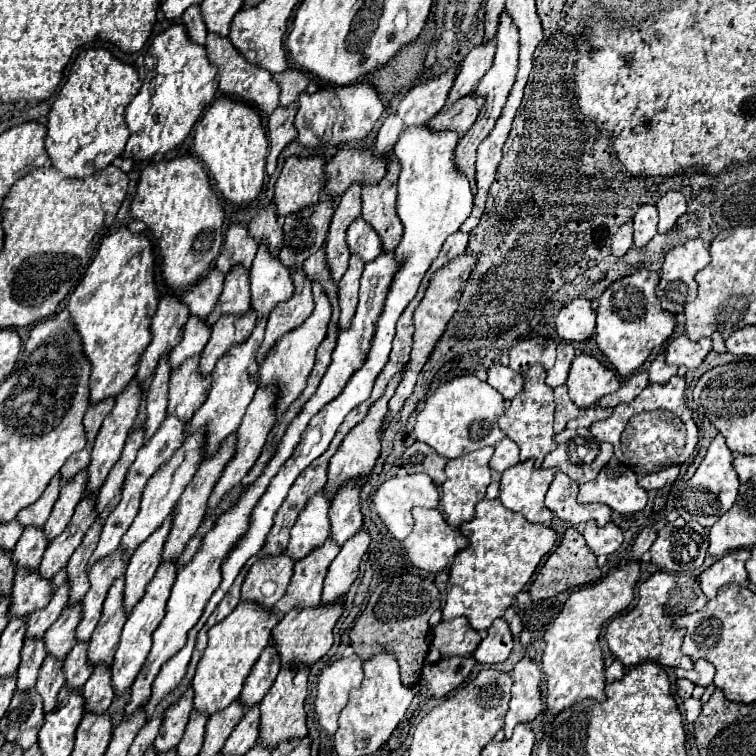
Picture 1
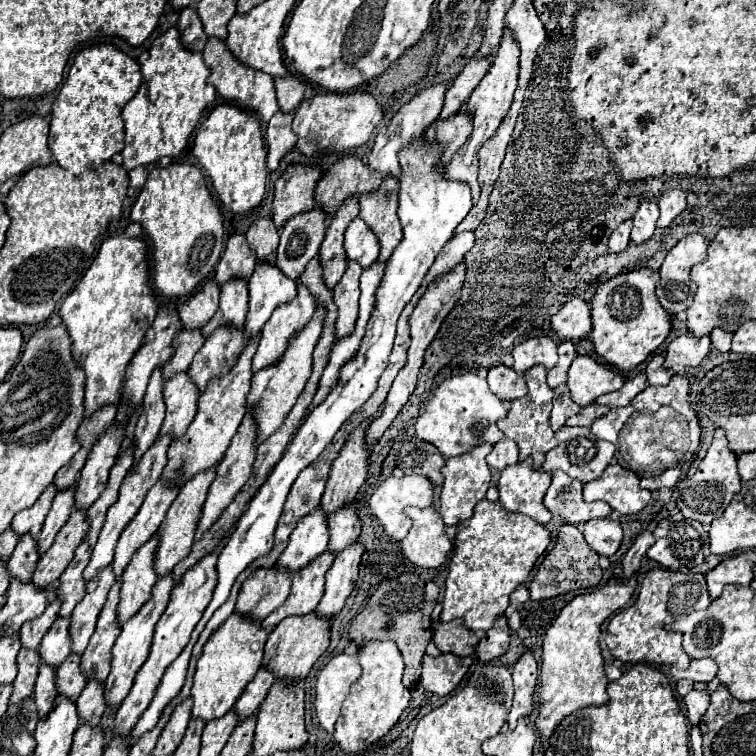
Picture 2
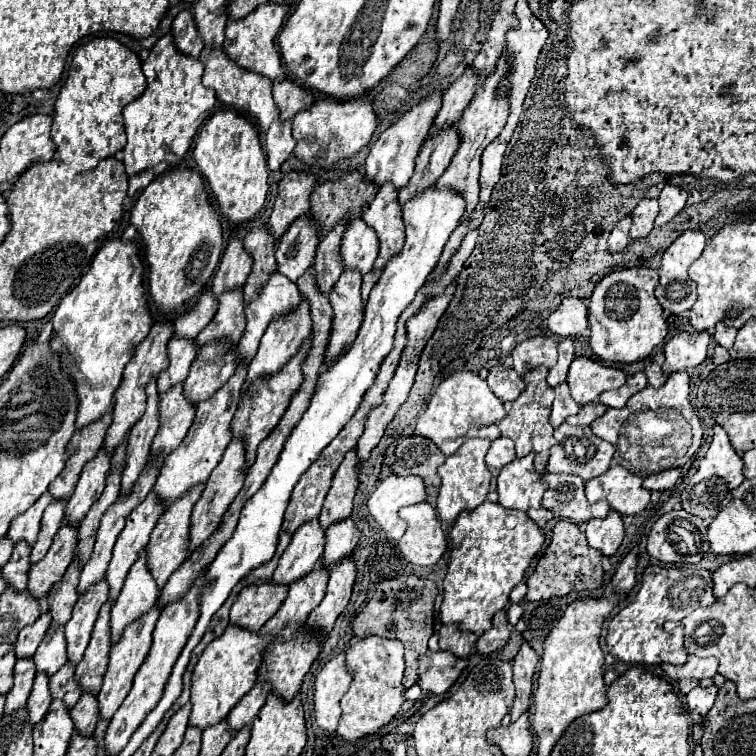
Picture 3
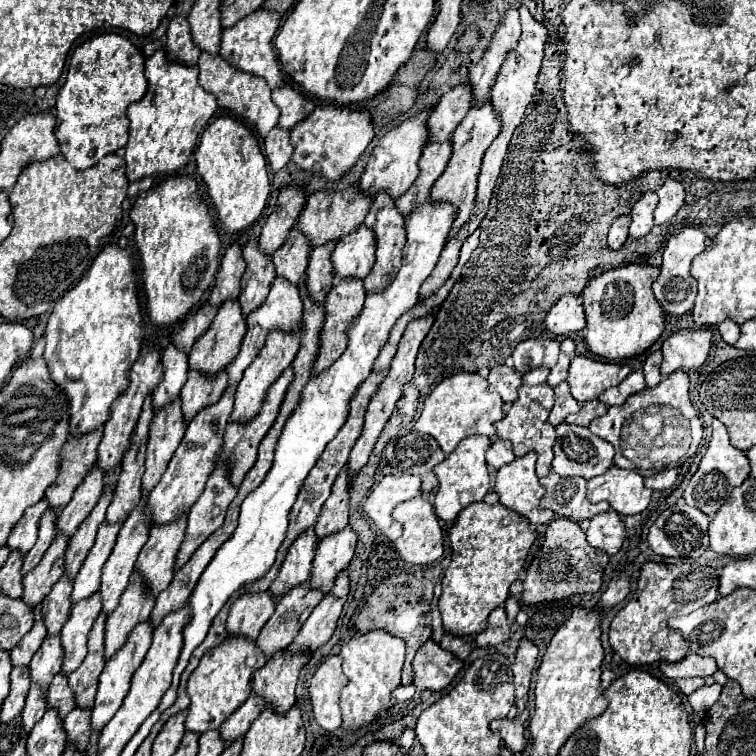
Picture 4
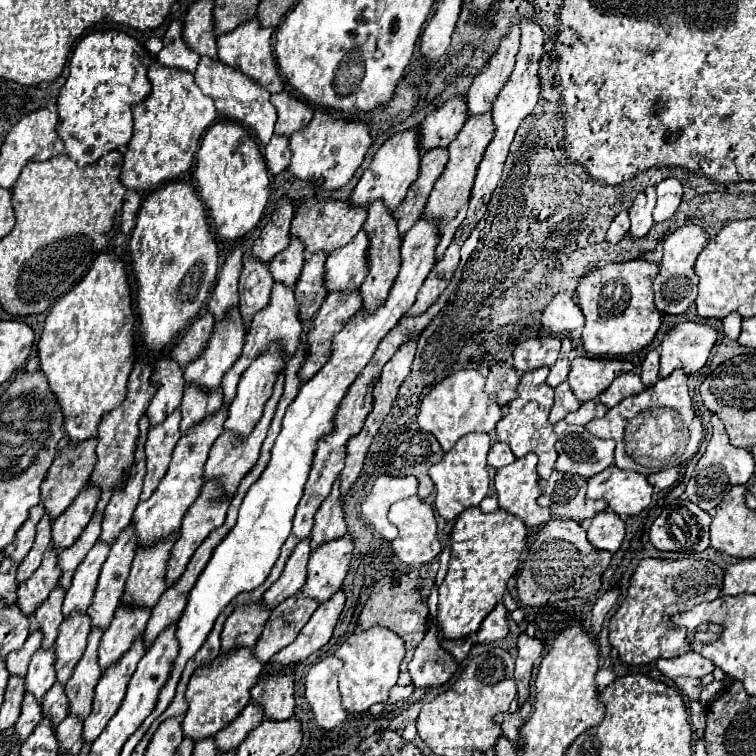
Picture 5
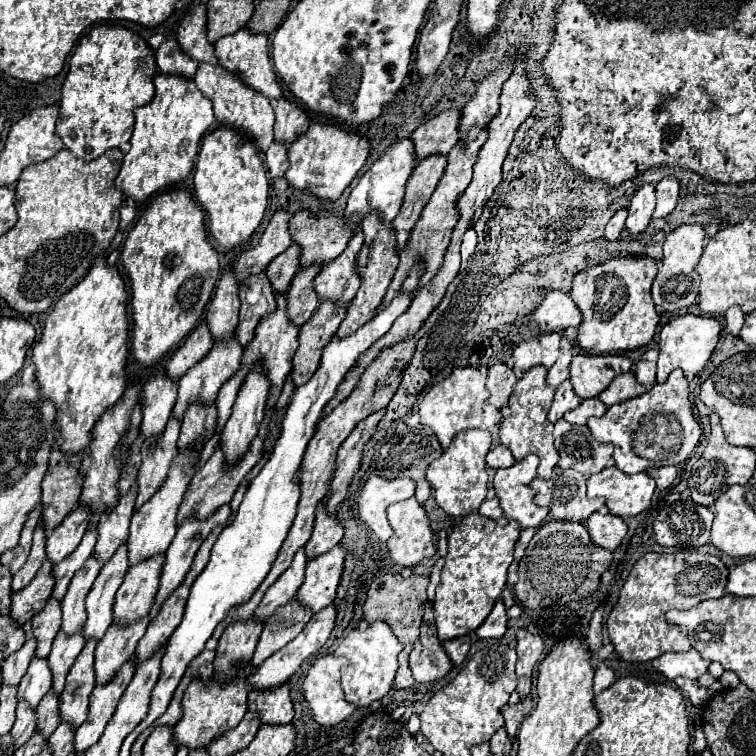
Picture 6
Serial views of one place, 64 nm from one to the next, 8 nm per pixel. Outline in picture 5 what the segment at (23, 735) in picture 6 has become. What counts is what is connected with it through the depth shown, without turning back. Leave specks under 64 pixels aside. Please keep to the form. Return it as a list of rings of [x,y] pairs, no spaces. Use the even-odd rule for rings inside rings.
[[[26,694],[24,702],[22,702],[22,714],[20,714],[18,722],[16,722],[16,730],[18,730],[22,742],[32,734],[32,730],[36,728],[36,724],[42,718],[44,718],[44,714],[42,714],[42,702],[36,700],[36,696],[28,696]]]

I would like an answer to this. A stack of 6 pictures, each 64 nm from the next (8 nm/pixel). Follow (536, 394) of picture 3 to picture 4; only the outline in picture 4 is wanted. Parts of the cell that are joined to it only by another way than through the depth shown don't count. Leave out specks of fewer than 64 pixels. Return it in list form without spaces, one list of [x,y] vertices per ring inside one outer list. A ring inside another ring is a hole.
[[[534,368],[532,372],[526,372],[522,378],[522,386],[518,390],[516,402],[512,404],[508,414],[500,422],[496,422],[498,436],[504,440],[510,440],[514,444],[516,456],[526,456],[530,450],[534,450],[538,454],[538,460],[536,460],[538,478],[552,472],[552,466],[550,466],[550,462],[554,458],[552,446],[556,442],[554,426],[548,422],[548,414],[554,404],[554,390],[546,384],[546,376],[548,376],[548,368]]]

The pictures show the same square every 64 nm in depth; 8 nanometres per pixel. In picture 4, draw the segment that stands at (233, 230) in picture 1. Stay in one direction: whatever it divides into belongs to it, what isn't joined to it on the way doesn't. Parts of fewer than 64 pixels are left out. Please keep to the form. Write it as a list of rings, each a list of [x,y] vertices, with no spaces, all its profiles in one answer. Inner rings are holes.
[[[234,242],[228,246],[220,270],[216,272],[216,280],[208,298],[212,306],[220,306],[224,300],[236,298],[240,294],[240,276],[244,274],[244,268],[246,264],[242,258],[242,246]]]

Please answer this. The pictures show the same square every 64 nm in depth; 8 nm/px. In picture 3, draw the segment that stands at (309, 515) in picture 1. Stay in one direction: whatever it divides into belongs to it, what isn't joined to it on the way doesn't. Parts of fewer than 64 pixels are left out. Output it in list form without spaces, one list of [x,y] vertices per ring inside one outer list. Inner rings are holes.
[[[318,520],[302,524],[292,536],[288,548],[278,560],[272,580],[276,584],[292,584],[300,576],[306,576],[322,558],[324,552],[324,530]]]

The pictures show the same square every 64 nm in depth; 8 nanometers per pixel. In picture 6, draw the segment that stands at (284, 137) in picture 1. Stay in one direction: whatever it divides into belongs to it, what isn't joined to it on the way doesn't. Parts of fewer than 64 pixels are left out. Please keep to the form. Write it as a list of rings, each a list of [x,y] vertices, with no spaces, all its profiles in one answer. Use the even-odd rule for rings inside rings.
[[[272,142],[270,148],[266,150],[266,166],[272,178],[280,178],[284,176],[284,172],[288,170],[288,154],[286,154],[286,146],[280,142]]]

